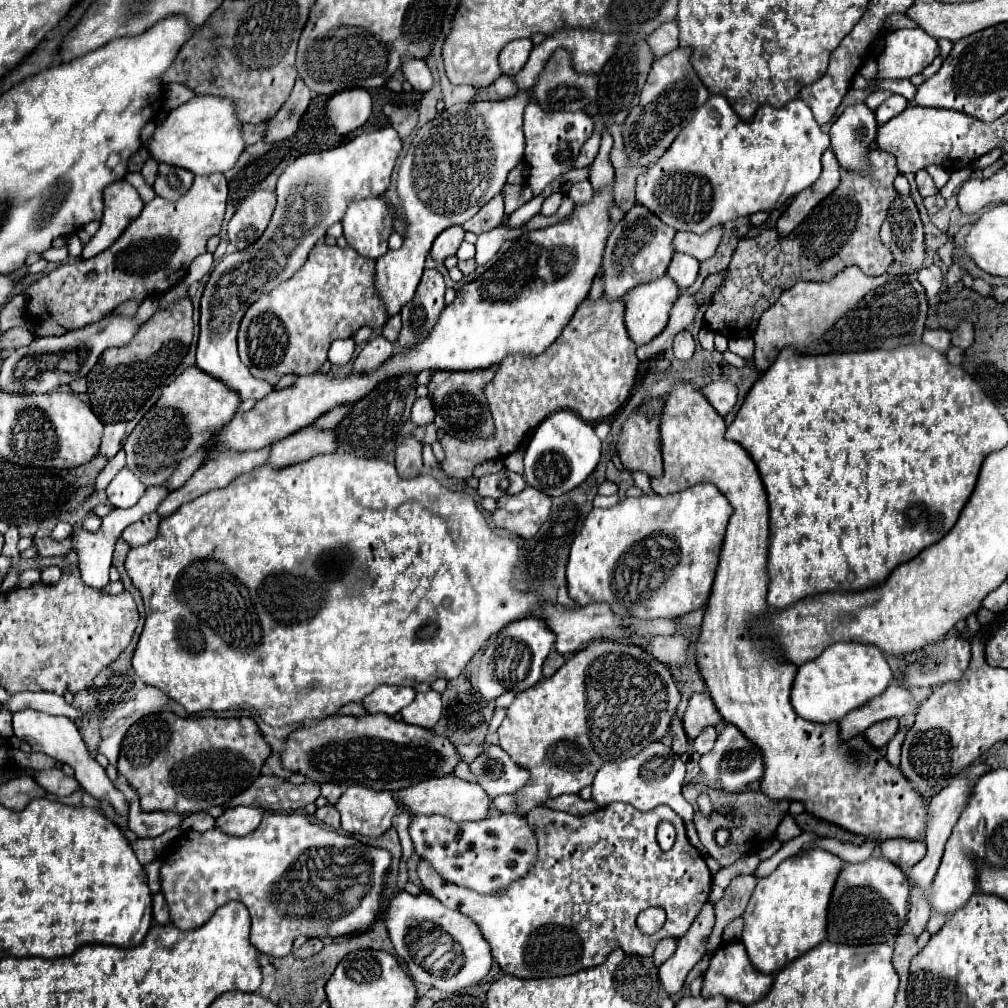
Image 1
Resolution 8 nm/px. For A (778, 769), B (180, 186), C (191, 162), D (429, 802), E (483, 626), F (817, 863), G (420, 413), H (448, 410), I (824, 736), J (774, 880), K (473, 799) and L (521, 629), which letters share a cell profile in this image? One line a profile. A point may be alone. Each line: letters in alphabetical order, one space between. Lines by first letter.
A I
B
C
D K
E
F J
G
H
L

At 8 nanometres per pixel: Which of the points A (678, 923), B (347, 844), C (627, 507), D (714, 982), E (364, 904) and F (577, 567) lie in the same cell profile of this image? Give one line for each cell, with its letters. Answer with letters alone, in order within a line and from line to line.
A
B E
C F
D

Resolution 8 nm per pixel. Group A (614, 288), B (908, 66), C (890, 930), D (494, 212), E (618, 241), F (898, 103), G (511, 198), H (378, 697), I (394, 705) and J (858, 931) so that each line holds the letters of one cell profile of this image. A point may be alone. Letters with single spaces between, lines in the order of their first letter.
A E
B
C J
D
F
G
H I

